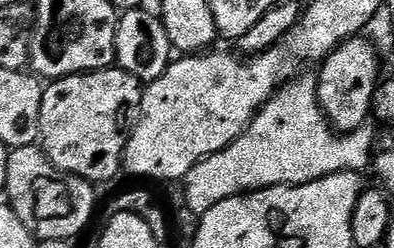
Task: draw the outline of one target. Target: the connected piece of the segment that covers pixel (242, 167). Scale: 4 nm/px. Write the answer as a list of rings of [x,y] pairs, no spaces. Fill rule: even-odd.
[[[307,77],[292,78],[259,109],[259,113],[251,119],[250,126],[236,142],[221,152],[209,155],[188,172],[185,179],[187,206],[195,216],[209,212],[209,208],[221,204],[221,200],[229,200],[253,190],[263,190],[266,186],[300,186],[342,170],[363,172],[366,166],[368,169],[372,165],[377,145],[370,129],[354,130],[352,134],[340,134],[332,130],[331,123],[319,107],[319,83],[314,77]]]

